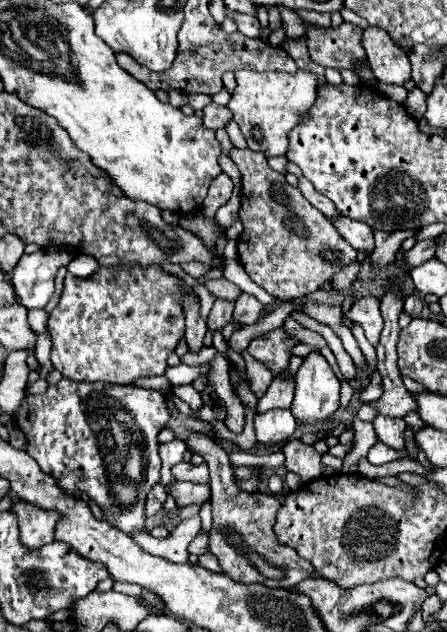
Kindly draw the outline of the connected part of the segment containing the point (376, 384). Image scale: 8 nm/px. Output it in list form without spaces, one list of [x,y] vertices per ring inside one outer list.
[[[374,372],[374,374],[370,376],[370,384],[368,384],[368,388],[362,392],[360,400],[362,400],[364,404],[368,404],[368,402],[378,400],[380,396],[382,396],[382,380],[380,380],[380,374]]]

